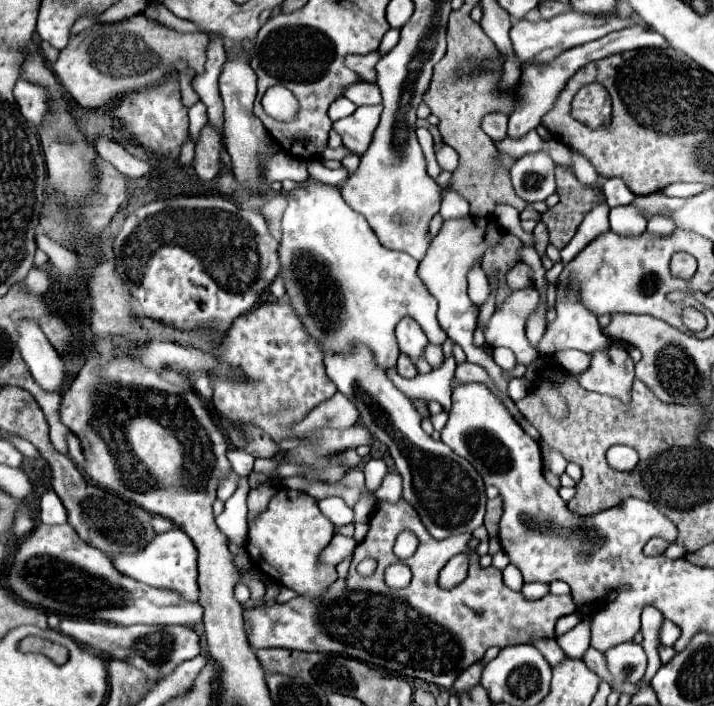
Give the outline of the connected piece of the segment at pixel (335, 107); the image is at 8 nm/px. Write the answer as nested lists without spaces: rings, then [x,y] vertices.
[[[346,97],[337,98],[337,102],[333,102],[331,108],[329,108],[329,118],[331,118],[333,122],[335,122],[335,120],[341,120],[341,118],[353,114],[355,108],[357,108],[357,106]]]

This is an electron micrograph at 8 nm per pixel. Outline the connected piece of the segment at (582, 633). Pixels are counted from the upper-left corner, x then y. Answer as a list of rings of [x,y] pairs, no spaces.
[[[587,614],[573,630],[569,630],[563,636],[557,636],[559,646],[563,648],[563,652],[569,658],[577,658],[581,660],[589,648],[589,640],[591,640],[591,618],[593,614]]]

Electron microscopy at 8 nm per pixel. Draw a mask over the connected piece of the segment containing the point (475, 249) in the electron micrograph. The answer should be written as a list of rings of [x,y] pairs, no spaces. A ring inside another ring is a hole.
[[[463,216],[455,220],[445,220],[439,234],[433,238],[431,246],[427,248],[427,254],[423,262],[419,262],[417,274],[421,276],[423,286],[429,290],[429,294],[438,302],[437,320],[447,334],[455,343],[463,348],[463,352],[473,360],[475,364],[483,366],[487,374],[493,378],[495,386],[507,394],[507,380],[503,380],[503,370],[481,352],[473,344],[473,332],[477,326],[477,306],[467,298],[467,272],[481,260],[481,256],[501,242],[501,226],[497,224],[495,216]],[[477,218],[485,218],[485,228],[477,224]]]

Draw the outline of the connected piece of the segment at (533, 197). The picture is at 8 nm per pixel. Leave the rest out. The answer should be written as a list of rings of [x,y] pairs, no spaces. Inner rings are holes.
[[[543,150],[525,154],[509,168],[515,194],[525,202],[547,200],[555,192],[555,164]]]

